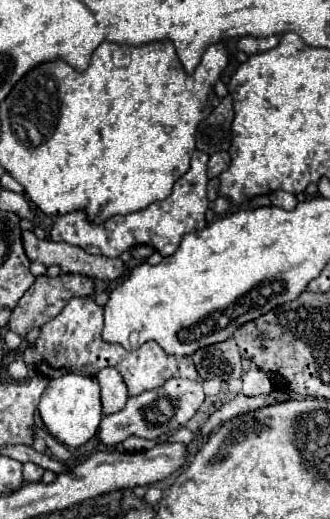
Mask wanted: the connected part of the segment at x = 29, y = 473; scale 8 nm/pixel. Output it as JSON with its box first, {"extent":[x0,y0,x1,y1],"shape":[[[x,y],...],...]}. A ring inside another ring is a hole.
{"extent":[23,462,45,482],"shape":[[[33,462],[23,464],[23,478],[25,478],[25,482],[39,482],[41,476],[43,476],[43,472],[45,470],[41,466],[33,464]]]}

